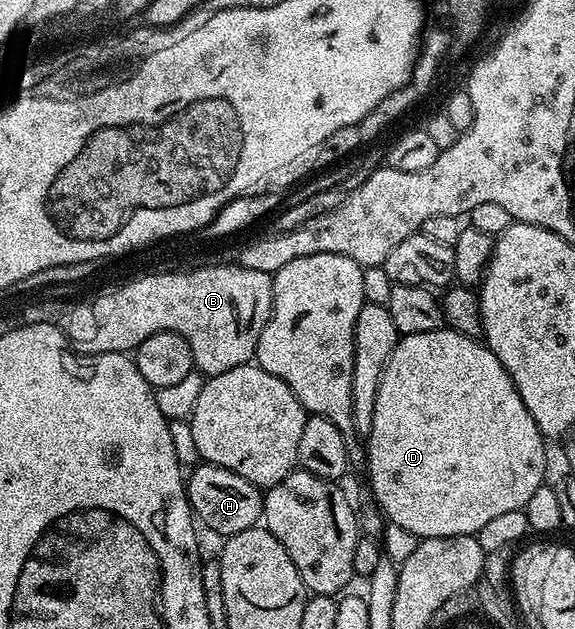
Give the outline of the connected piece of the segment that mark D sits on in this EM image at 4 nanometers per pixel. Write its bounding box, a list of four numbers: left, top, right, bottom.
[366,328,546,540]

